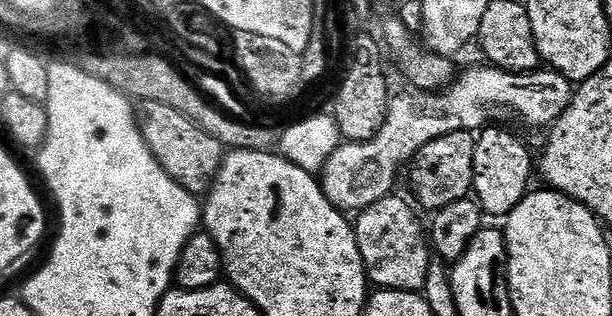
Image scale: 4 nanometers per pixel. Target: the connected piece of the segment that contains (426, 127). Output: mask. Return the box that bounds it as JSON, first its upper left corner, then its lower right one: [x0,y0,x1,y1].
[320,67,571,214]

